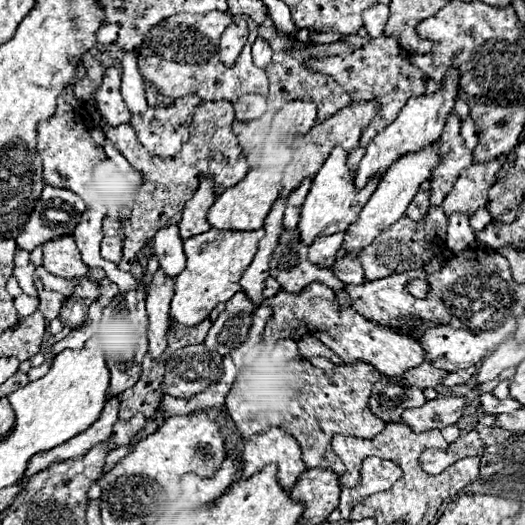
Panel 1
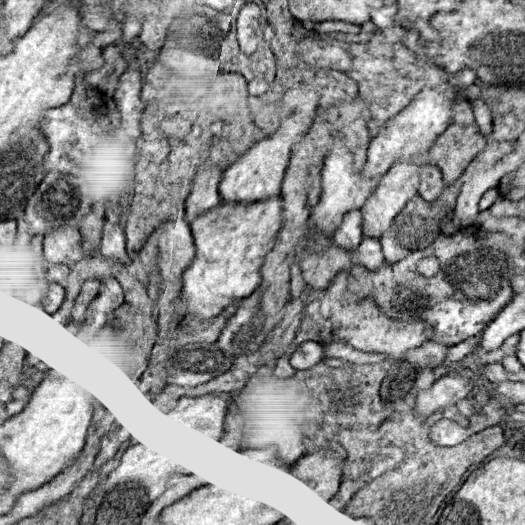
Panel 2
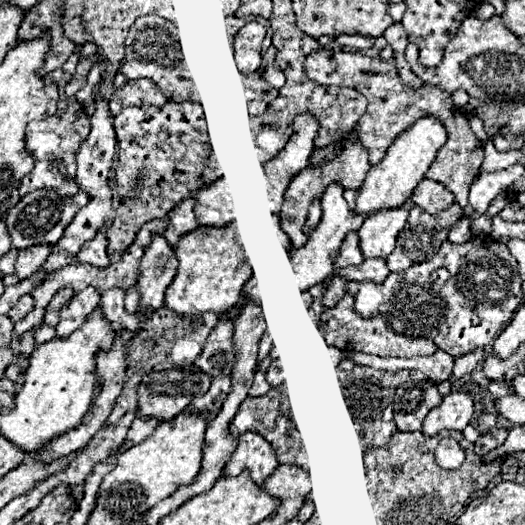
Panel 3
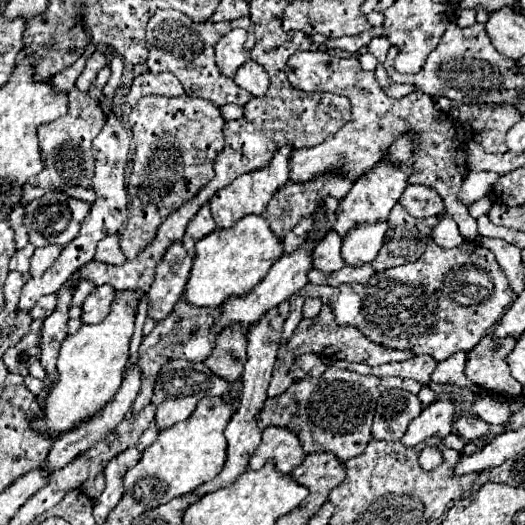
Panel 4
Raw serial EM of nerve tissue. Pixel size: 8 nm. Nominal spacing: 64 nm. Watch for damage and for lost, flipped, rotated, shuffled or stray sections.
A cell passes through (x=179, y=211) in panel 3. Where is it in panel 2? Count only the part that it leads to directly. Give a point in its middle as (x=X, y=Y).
(x=203, y=197)

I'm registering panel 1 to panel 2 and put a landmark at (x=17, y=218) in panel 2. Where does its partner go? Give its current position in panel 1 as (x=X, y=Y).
(x=15, y=235)

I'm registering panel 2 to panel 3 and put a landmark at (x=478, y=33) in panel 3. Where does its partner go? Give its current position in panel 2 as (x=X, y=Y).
(x=486, y=12)

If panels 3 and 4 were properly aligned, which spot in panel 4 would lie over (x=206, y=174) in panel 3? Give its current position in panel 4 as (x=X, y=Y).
(x=224, y=170)

